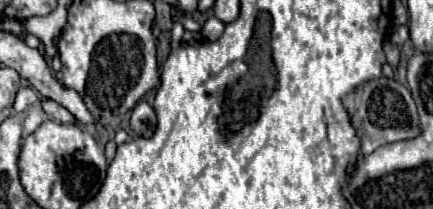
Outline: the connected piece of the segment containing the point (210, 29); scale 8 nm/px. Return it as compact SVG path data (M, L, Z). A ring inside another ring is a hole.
M210 16L210 18L204 22L202 30L200 30L200 34L202 34L204 38L208 38L210 42L218 40L222 32L224 32L224 24L222 24L218 18L214 18L214 16Z

